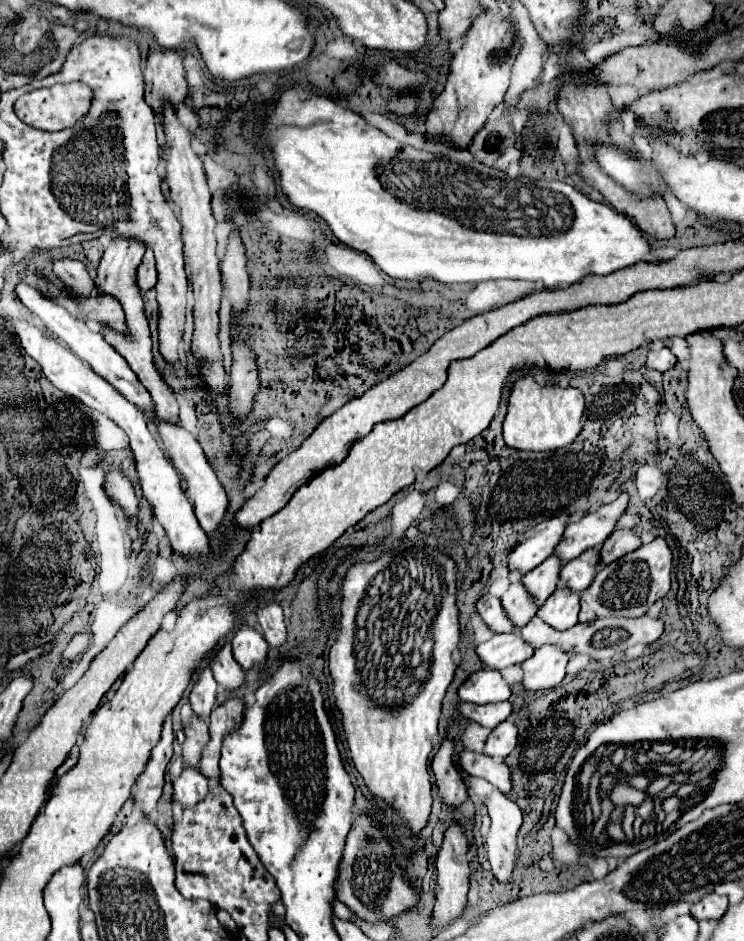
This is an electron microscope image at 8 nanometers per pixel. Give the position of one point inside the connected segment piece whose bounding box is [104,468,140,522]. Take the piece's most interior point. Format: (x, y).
(118, 486)

